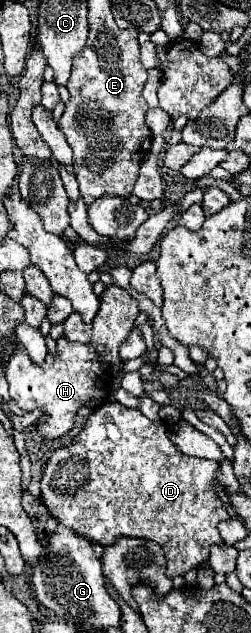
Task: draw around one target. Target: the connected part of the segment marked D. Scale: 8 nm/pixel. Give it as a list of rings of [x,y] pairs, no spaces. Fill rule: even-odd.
[[[114,401],[98,407],[90,415],[78,433],[78,439],[52,453],[40,483],[42,499],[58,523],[102,547],[112,545],[118,537],[144,537],[156,541],[166,553],[168,577],[174,577],[198,567],[204,559],[208,559],[210,547],[222,541],[216,525],[222,519],[228,519],[228,513],[212,487],[216,471],[218,461],[180,453],[168,439],[164,423],[152,423],[140,411]]]

